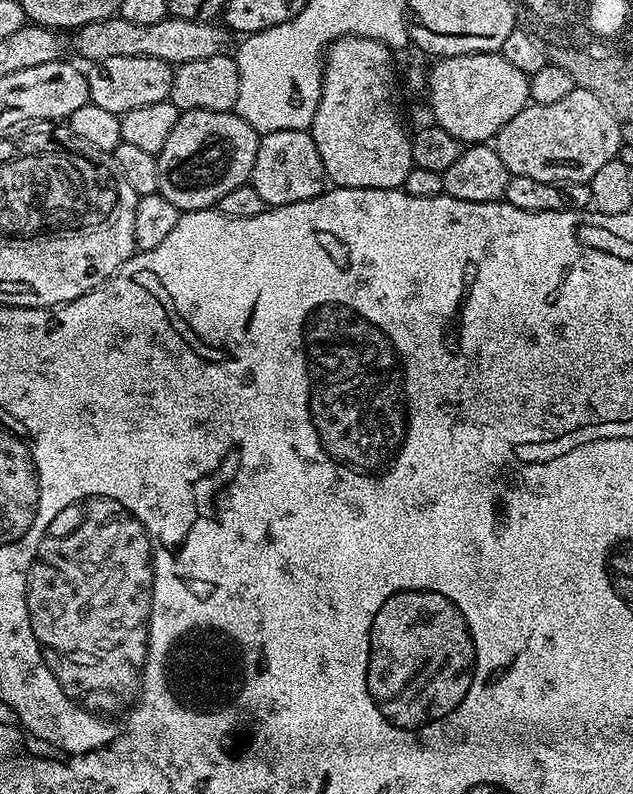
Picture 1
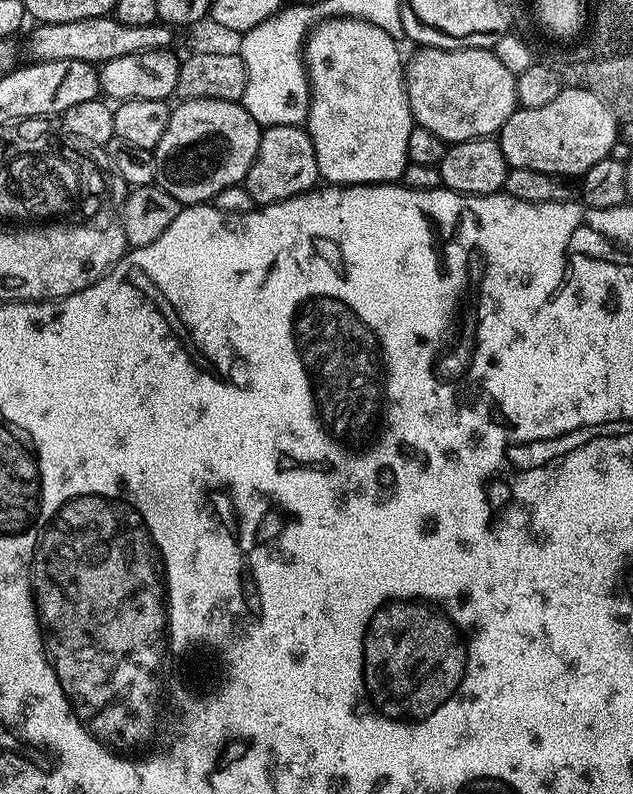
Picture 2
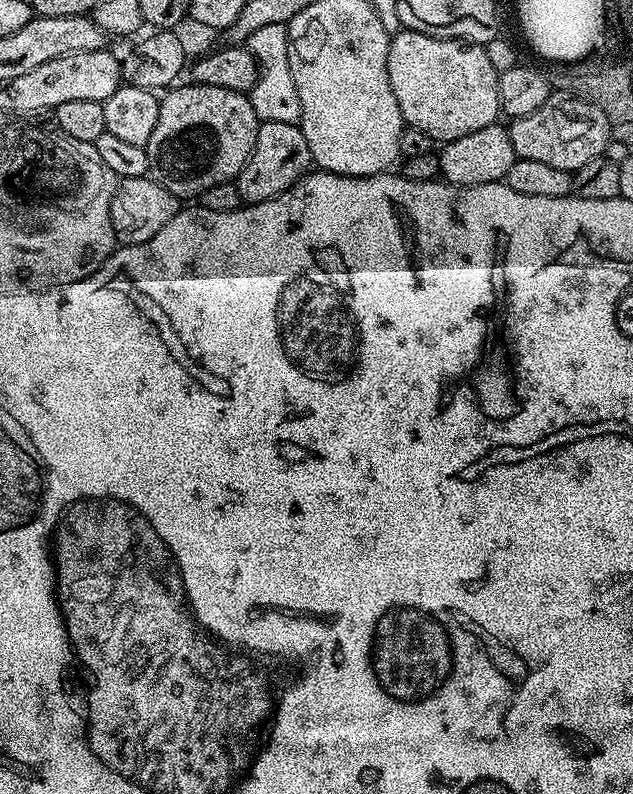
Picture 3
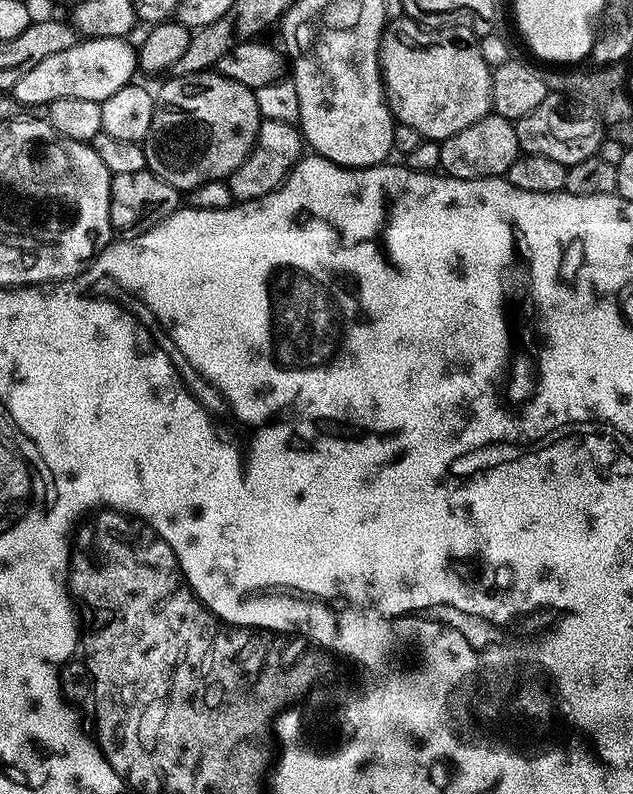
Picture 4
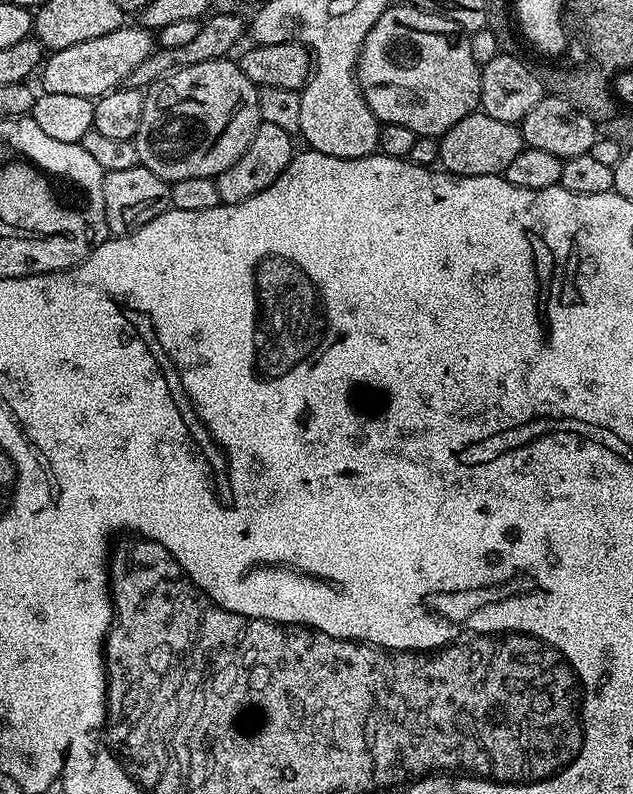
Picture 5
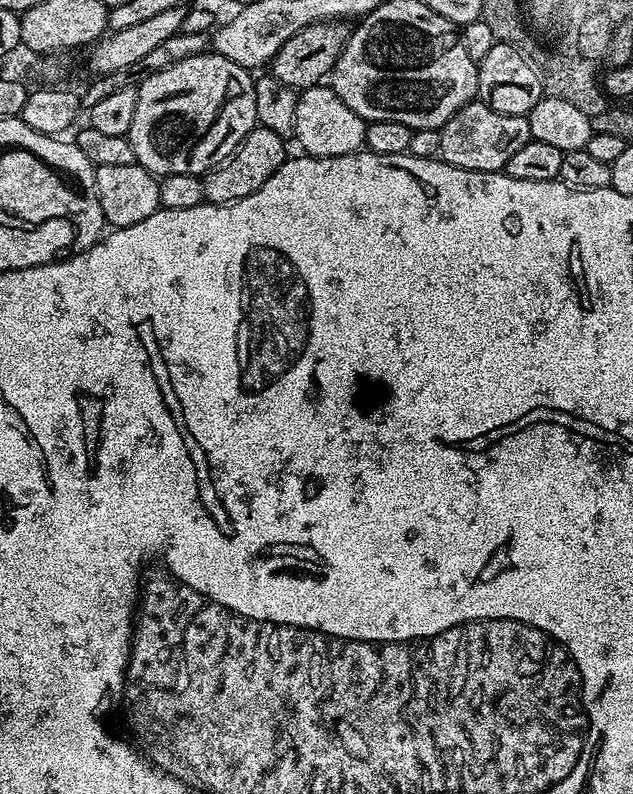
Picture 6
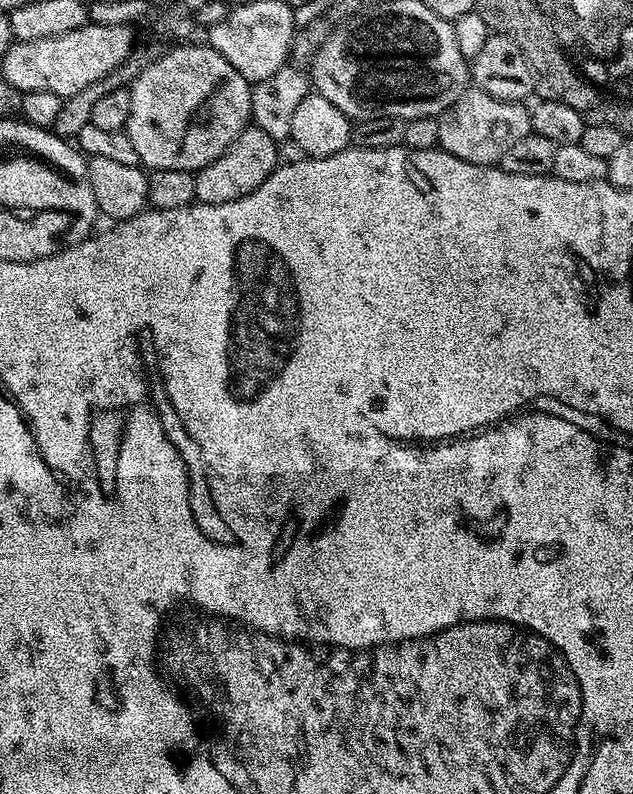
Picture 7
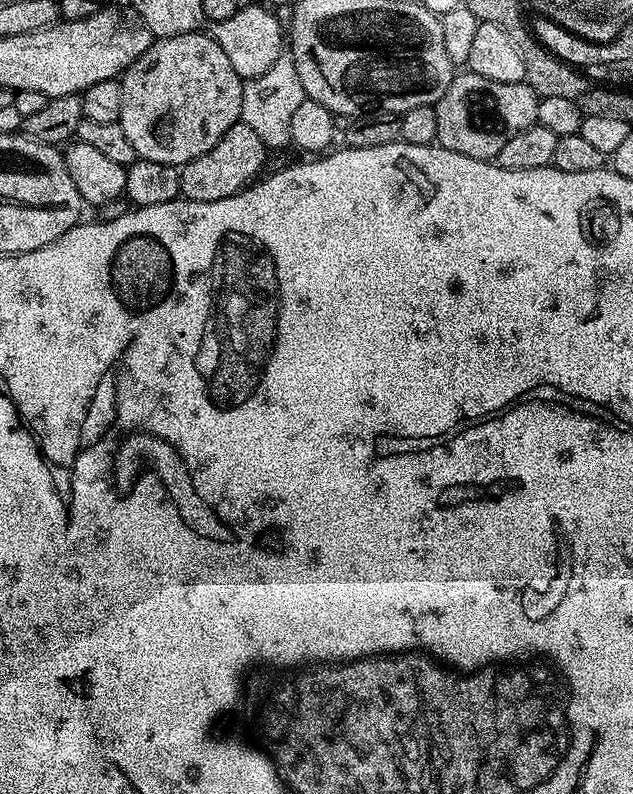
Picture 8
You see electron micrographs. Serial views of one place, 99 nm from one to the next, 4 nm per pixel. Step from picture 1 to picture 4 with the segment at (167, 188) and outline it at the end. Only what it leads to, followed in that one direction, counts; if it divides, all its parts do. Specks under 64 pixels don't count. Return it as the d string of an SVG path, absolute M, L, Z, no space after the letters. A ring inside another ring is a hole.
M219 70L195 72L189 76L173 75L155 93L156 109L147 140L143 141L148 168L177 190L191 190L211 180L227 181L234 169L256 147L261 115L253 89L226 78Z

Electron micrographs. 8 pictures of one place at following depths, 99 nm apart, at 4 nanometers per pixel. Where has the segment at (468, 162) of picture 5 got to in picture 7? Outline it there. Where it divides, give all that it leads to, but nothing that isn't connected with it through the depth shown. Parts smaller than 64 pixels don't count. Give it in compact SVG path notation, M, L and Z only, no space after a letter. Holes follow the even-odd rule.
M479 90L463 92L439 117L438 145L443 151L471 164L499 165L502 154L532 131L529 109L515 100L499 100Z

